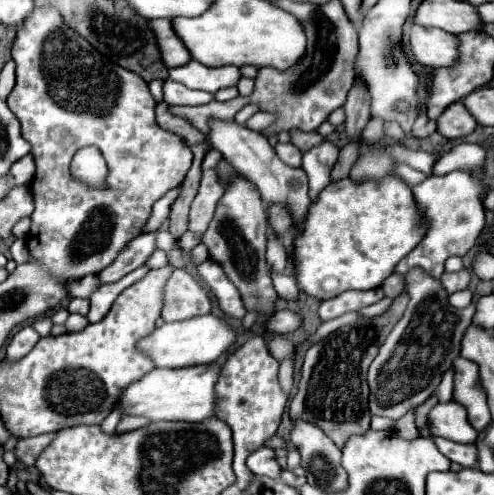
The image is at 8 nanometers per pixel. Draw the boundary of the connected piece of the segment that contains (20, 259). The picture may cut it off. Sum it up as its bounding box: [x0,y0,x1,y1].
[11,238,31,264]

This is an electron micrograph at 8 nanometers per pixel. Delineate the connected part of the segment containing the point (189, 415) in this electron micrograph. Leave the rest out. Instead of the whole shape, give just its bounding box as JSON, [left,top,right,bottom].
[119,364,219,422]

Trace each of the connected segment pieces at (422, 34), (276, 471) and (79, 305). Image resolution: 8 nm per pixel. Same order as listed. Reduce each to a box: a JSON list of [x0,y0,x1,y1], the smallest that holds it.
[[411,24,459,68],[247,446,281,478],[67,298,89,316]]

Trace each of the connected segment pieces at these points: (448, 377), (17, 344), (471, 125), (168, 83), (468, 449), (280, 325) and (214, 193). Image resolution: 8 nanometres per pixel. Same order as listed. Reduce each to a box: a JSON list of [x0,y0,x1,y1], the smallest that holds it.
[[435,370,453,402],[5,326,39,360],[437,102,477,138],[163,80,215,106],[433,436,477,468],[265,310,301,334],[189,168,223,238]]

